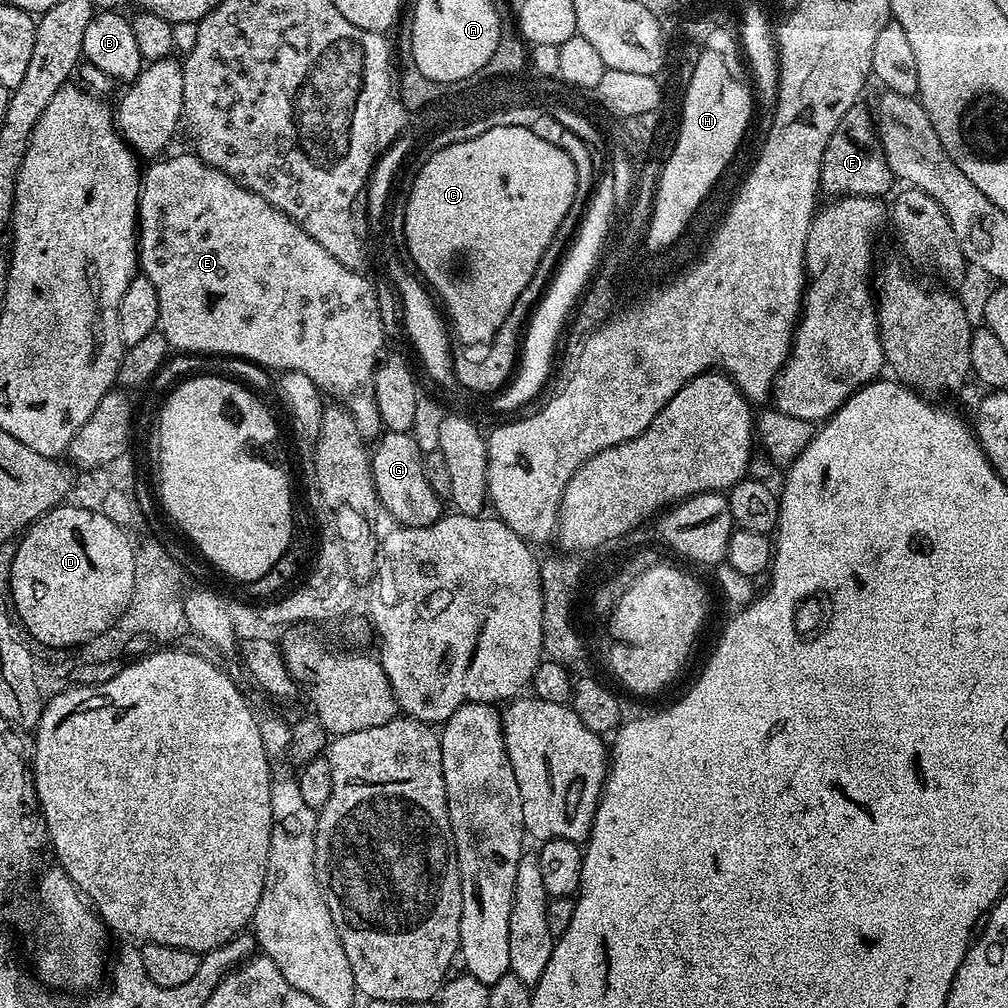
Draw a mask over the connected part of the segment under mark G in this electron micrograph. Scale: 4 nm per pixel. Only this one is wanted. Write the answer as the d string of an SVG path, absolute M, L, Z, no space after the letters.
M385 431L376 443L378 443L376 448L374 446L371 449L370 459L372 461L372 477L376 487L376 497L380 499L381 509L385 513L389 512L396 519L395 523L397 525L406 528L421 528L438 522L440 517L445 515L446 504L442 497L430 486L430 482L426 478L425 453L420 451L418 442L414 442L411 432Z

